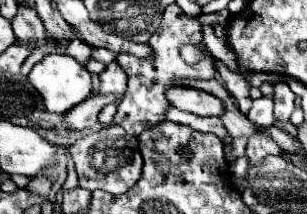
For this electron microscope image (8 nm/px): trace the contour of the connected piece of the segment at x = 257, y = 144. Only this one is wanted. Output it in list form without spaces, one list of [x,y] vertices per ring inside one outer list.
[[[254,132],[248,140],[248,146],[246,146],[246,156],[250,158],[252,164],[258,164],[258,160],[264,160],[268,154],[276,154],[280,156],[282,150],[278,148],[278,144],[266,134],[266,132]]]

